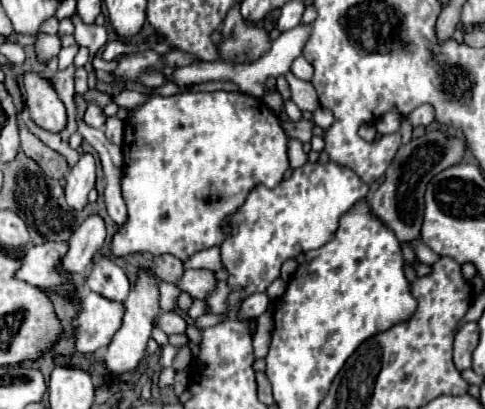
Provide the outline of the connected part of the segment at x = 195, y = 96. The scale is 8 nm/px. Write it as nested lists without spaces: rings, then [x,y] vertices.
[[[185,91],[173,97],[149,95],[147,101],[135,107],[125,121],[123,139],[123,199],[127,203],[127,221],[119,227],[111,241],[113,257],[127,257],[131,253],[171,253],[187,261],[193,253],[205,247],[223,243],[221,223],[237,207],[243,205],[247,193],[263,183],[273,189],[289,169],[287,137],[277,115],[251,95],[239,91]]]

